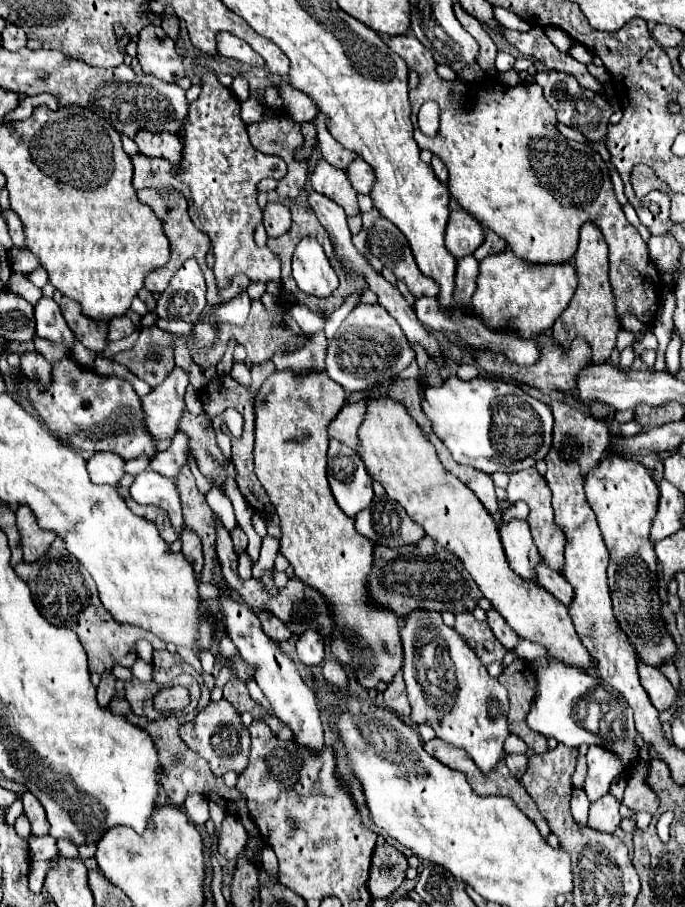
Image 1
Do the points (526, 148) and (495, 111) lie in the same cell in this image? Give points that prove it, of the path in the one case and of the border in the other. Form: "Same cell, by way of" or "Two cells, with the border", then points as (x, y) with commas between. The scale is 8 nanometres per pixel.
Same cell, by way of (513, 150), (504, 126), (489, 120)

